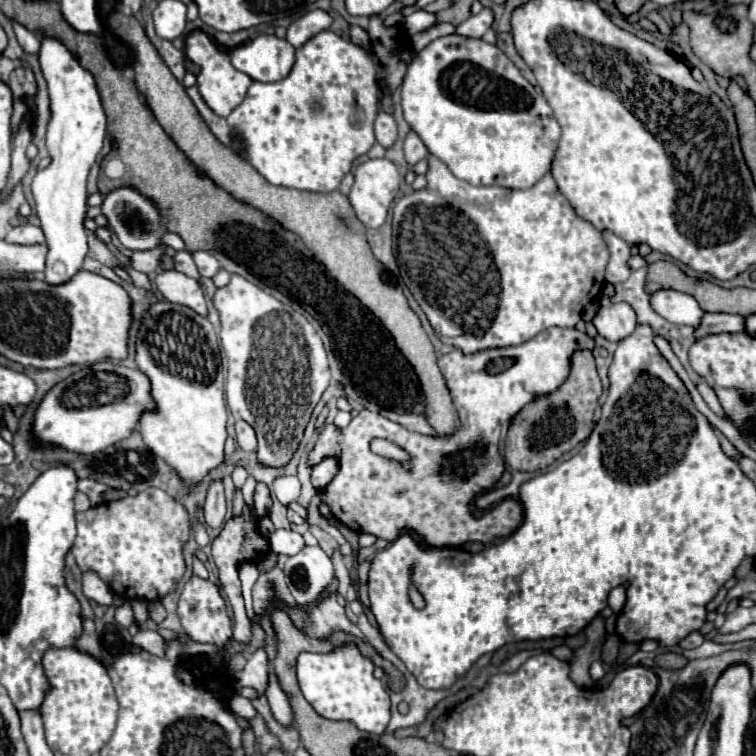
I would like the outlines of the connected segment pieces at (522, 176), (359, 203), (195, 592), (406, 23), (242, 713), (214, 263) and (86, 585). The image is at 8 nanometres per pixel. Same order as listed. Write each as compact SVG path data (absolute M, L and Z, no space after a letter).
M446 35L440 37L436 41L432 41L428 47L424 47L420 53L414 55L406 75L404 75L404 83L402 83L402 109L404 109L404 119L408 121L408 125L420 135L420 139L424 141L424 145L428 147L428 151L438 157L440 161L444 161L448 165L448 169L458 177L464 179L472 185L498 185L498 187L506 187L506 189L530 189L532 185L536 185L546 173L552 171L552 161L558 149L558 141L562 135L562 127L556 121L556 117L552 115L550 105L546 103L546 99L542 97L540 89L530 85L516 69L516 65L496 47L490 45L482 39L468 39L468 37L460 37L460 35Z
M368 159L356 167L354 185L348 195L356 217L366 227L380 227L400 187L400 175L388 159Z
M192 577L186 585L184 591L180 595L178 601L178 615L182 621L184 631L200 643L214 643L218 647L224 647L230 639L232 639L232 621L226 609L226 603L218 591L218 587L214 583L210 583L208 579L200 579L200 577Z
M416 11L416 13L408 15L408 17L404 17L400 25L404 27L404 31L406 31L408 35L416 35L416 33L426 31L428 27L432 27L432 25L434 25L434 19L436 19L434 13L428 13L428 11Z
M234 695L234 697L232 697L232 701L230 701L230 709L232 709L238 717L244 717L246 721L252 721L252 719L256 717L256 709L254 709L254 705L252 705L246 697L242 697L242 695Z
M198 251L192 257L194 257L196 267L198 267L198 271L200 271L202 277L210 277L212 279L222 269L222 265L218 263L218 259L214 255L210 255L208 251Z
M82 573L82 591L90 601L100 605L112 605L114 601L112 589L96 573Z

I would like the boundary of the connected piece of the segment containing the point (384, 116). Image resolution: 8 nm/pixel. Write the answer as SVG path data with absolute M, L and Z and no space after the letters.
M380 111L378 117L376 117L376 123L374 123L374 129L376 129L376 141L382 147L394 145L398 133L396 133L396 121L394 121L394 117L390 113Z

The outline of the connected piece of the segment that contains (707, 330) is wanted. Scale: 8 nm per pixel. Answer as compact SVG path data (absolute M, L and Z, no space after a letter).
M704 313L700 325L694 329L696 339L702 339L706 335L714 335L714 333L736 333L742 331L742 315L730 315L730 313Z

